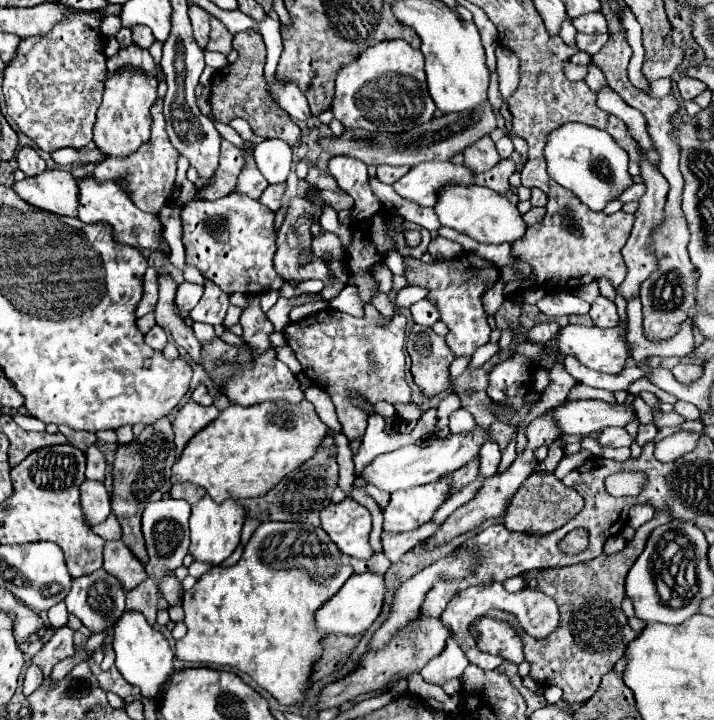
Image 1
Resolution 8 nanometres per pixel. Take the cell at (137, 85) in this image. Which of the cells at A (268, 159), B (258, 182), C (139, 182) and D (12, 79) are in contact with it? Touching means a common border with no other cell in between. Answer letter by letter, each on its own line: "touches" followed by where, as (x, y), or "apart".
A: apart
B: apart
C: touches (144, 142)
D: touches (96, 110)

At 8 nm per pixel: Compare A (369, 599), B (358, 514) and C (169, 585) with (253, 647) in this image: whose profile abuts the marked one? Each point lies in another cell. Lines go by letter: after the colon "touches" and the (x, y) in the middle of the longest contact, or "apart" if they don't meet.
A: touches (323, 603)
B: touches (334, 542)
C: touches (181, 597)

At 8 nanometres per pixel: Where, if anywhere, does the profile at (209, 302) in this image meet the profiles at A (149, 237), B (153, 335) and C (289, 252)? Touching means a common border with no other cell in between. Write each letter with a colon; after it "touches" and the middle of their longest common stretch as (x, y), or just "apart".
A: apart
B: apart
C: apart

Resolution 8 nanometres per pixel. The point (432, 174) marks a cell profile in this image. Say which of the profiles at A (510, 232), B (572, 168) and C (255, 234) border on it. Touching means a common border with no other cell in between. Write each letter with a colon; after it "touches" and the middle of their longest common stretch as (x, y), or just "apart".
A: touches (450, 183)
B: apart
C: apart

